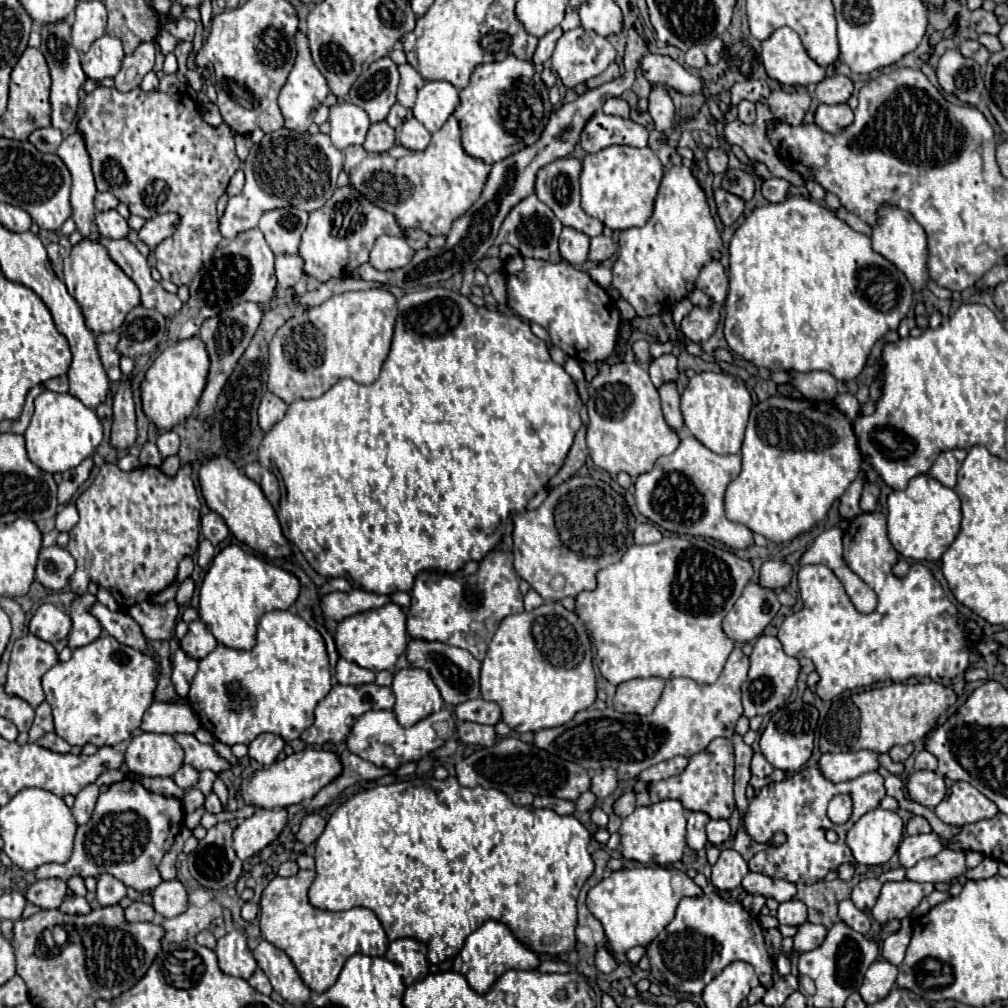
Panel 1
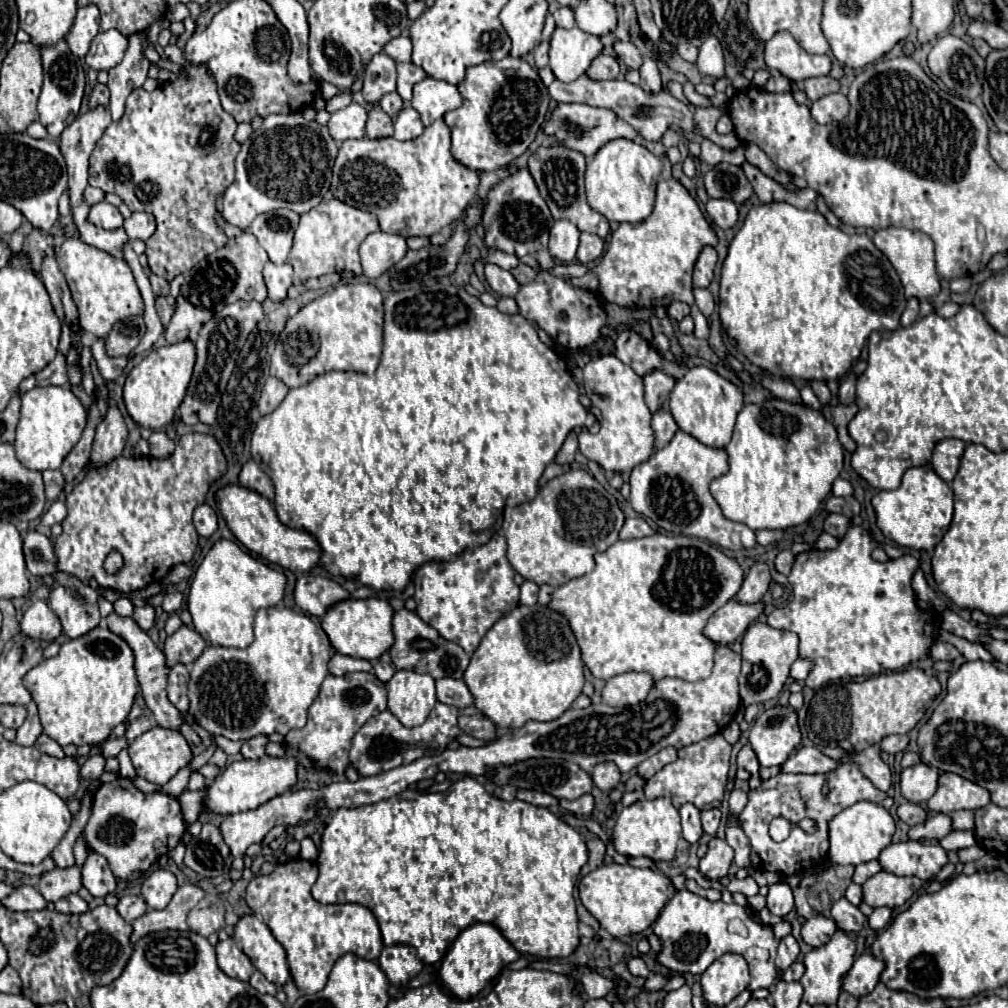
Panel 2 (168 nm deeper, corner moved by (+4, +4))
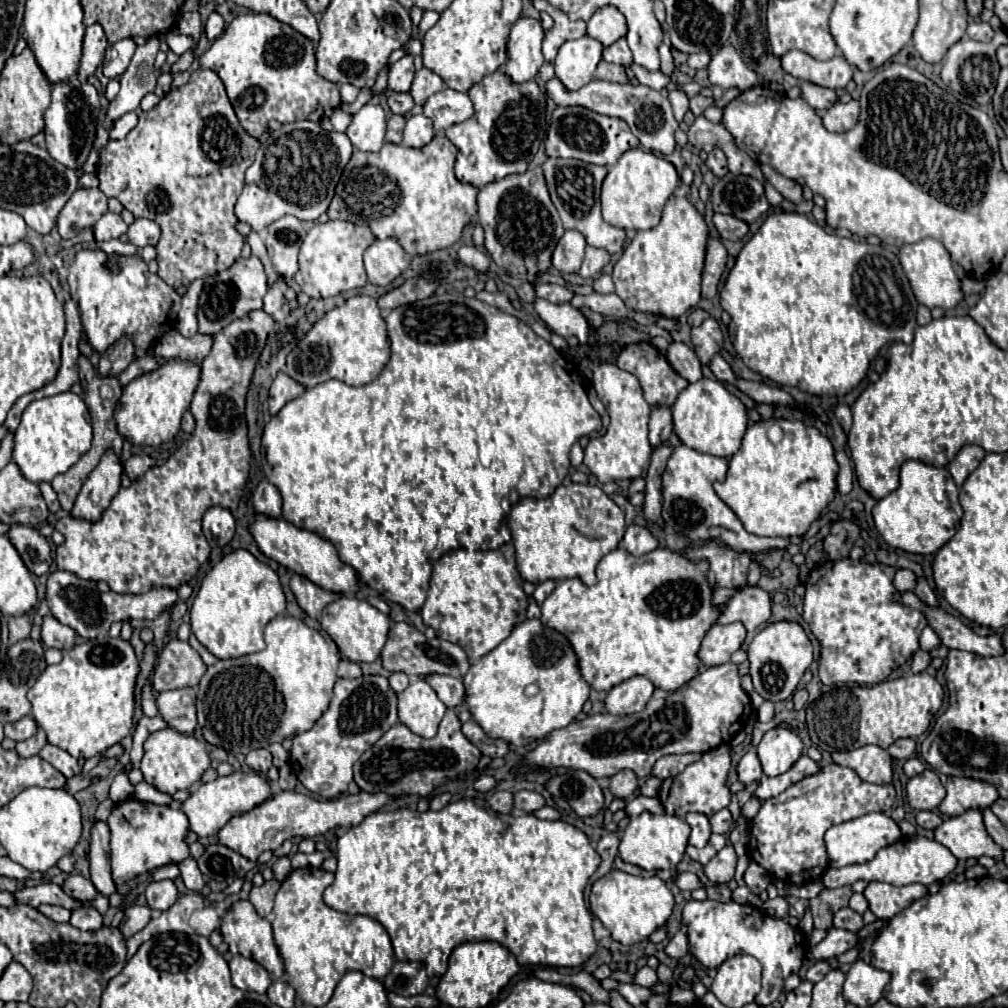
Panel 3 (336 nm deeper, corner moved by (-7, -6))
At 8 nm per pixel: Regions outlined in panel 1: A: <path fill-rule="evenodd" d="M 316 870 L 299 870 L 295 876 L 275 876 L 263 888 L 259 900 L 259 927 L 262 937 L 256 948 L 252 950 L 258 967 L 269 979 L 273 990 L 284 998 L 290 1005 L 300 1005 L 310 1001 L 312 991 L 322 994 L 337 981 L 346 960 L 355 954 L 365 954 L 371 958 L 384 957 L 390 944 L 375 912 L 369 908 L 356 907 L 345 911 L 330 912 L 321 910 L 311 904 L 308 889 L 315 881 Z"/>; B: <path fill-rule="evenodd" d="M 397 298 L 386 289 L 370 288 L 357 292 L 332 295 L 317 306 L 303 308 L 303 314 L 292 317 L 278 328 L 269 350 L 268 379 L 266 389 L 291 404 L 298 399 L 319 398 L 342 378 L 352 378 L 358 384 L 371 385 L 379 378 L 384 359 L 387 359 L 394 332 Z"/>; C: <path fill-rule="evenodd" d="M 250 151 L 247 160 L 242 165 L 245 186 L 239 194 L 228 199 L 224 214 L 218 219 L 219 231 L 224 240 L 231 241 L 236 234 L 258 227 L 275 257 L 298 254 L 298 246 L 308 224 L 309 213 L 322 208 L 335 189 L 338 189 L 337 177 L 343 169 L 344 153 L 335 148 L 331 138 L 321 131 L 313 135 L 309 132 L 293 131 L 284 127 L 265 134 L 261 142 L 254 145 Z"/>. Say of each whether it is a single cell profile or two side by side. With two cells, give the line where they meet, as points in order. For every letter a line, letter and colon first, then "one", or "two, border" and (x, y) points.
A: two, border (261, 938), (267, 939), (286, 953), (300, 979), (312, 990)
B: one
C: two, border (308, 213), (292, 206), (269, 209), (258, 220), (258, 226)

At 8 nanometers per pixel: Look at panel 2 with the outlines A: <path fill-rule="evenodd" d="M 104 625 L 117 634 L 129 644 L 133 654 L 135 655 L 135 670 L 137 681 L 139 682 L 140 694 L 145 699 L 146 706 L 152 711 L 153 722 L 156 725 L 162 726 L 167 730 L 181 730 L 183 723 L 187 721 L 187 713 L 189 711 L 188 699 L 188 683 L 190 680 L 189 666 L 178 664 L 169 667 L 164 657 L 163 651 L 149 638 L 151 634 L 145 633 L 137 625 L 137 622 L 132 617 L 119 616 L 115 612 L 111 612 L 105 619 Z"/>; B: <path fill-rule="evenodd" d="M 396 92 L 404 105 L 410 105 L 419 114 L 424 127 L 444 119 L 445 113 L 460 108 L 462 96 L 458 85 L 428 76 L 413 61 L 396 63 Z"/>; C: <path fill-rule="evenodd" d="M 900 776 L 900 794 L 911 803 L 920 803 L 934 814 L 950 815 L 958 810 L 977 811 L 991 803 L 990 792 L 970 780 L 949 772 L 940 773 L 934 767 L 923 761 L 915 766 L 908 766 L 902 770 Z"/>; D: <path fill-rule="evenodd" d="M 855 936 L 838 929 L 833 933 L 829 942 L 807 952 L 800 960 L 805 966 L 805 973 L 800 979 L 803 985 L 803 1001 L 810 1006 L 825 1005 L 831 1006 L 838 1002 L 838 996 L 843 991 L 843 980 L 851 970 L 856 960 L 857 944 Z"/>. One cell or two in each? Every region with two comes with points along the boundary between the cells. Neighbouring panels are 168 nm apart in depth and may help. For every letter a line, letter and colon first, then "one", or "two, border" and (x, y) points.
A: two, border (170, 667), (167, 675), (166, 696), (185, 716)
B: two, border (427, 76), (412, 86), (409, 103)
C: two, border (940, 773), (937, 779), (936, 790), (925, 801), (924, 805)
D: one

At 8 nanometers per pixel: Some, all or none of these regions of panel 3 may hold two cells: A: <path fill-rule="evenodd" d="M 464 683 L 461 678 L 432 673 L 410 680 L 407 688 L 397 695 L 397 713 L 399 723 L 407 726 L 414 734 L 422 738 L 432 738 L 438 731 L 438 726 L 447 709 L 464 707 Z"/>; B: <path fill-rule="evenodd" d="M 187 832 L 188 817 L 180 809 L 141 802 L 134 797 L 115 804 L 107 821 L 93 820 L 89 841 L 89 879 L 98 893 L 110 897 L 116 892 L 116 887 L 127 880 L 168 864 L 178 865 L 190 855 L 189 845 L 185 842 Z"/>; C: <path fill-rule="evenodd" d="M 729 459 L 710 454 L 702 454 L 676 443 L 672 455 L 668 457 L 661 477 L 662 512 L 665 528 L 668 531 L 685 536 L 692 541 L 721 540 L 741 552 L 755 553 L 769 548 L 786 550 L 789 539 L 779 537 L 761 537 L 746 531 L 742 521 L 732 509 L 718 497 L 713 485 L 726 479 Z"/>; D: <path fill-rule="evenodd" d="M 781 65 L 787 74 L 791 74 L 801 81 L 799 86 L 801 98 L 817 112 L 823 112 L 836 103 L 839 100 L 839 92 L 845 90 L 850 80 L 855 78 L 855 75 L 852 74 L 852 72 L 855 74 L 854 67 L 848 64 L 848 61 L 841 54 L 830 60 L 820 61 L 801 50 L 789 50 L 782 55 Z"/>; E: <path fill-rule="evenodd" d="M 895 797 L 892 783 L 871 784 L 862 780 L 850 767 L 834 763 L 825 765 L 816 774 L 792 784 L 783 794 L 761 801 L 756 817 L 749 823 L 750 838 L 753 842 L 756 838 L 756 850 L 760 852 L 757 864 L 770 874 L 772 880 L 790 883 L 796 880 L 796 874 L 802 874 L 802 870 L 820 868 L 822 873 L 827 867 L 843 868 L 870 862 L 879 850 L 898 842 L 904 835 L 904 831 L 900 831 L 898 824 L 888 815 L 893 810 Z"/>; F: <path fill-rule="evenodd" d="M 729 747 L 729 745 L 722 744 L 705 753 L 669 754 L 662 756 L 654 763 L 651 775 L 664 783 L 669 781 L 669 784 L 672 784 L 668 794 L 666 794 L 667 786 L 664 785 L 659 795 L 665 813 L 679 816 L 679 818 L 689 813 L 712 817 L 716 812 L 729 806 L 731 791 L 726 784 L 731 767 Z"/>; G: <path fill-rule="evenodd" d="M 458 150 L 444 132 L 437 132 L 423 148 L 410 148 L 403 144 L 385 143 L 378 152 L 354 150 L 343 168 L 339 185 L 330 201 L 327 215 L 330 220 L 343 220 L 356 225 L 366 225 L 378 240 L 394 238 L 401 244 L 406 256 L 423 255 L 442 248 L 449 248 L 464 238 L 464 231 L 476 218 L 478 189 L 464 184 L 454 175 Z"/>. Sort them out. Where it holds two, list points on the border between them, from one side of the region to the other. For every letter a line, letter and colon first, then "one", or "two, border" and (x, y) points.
A: two, border (423, 677), (435, 693), (447, 708)
B: two, border (107, 821), (110, 832), (108, 844), (109, 868), (111, 879), (116, 886)
C: one
D: two, border (801, 81), (811, 81), (824, 87), (830, 87), (838, 92)
E: two, border (887, 814), (882, 811), (870, 811), (848, 821), (832, 825), (823, 834), (829, 866)
F: two, border (703, 753), (686, 767), (669, 781)
G: one

